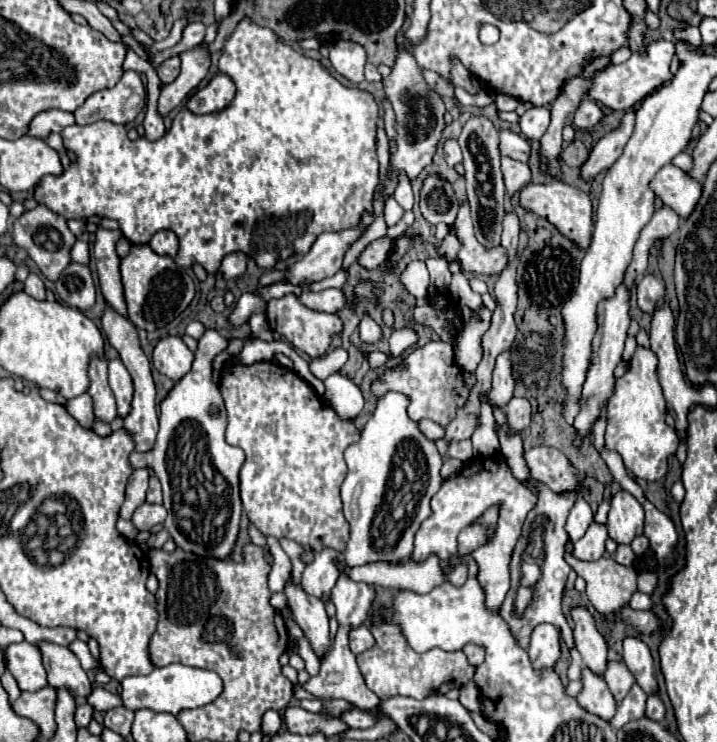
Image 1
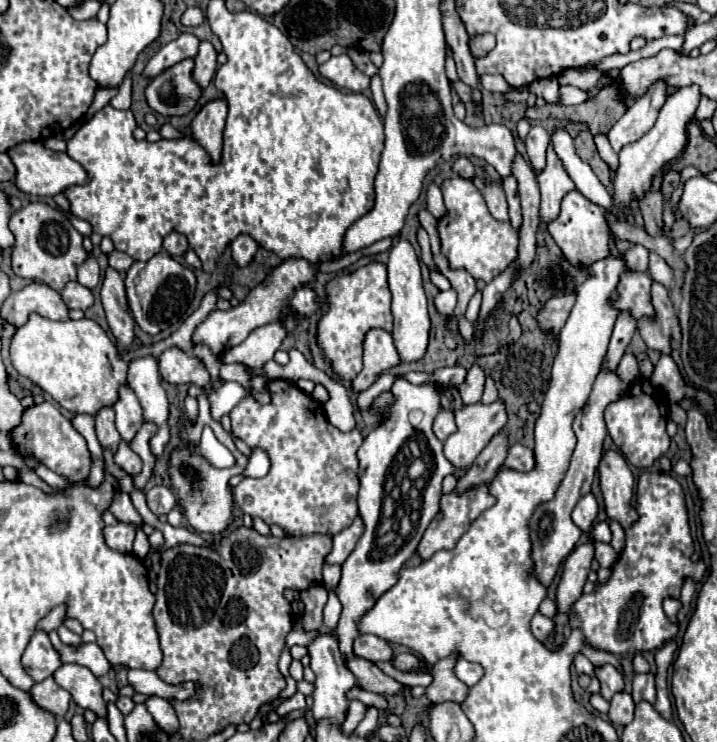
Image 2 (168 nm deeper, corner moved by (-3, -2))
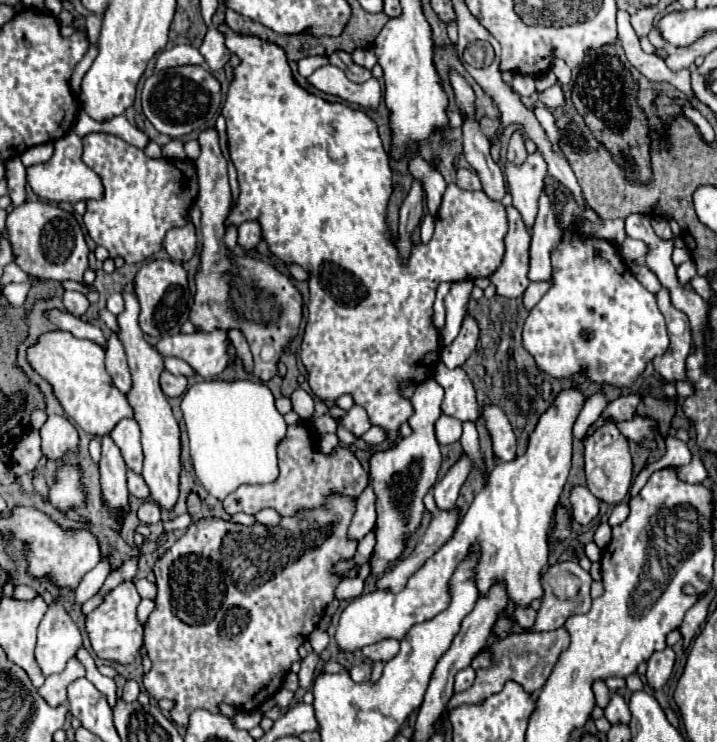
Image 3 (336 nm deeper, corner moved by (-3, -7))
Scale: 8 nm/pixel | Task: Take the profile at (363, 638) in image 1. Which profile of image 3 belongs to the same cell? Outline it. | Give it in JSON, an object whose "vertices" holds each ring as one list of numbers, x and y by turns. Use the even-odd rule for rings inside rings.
{"vertices":[[384,640,384,642,376,642,370,646,362,648,362,654,370,660,370,662,390,662,396,654,398,654,398,642,392,640]]}

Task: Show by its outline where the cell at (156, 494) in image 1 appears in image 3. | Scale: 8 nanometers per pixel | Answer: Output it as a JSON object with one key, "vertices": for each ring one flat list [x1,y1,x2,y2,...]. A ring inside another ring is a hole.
{"vertices":[[148,500,148,502,144,502,144,504,138,508,138,518,140,518,140,522,144,522,144,524,156,524,156,522,160,522,160,518,162,518,162,510,160,510,160,506,158,506,156,502]]}

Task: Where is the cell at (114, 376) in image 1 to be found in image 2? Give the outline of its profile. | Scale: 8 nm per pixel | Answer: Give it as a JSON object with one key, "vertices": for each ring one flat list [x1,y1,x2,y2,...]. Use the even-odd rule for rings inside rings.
{"vertices":[[128,385,120,389,120,399,114,405,114,411,116,411,116,429,122,435,122,439,130,443,132,437,136,437,136,433,140,431,142,407,138,397,132,393]]}

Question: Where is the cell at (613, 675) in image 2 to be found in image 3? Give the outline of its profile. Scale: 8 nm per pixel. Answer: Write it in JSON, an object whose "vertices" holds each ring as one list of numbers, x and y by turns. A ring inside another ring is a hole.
{"vertices":[[612,690,612,694,610,694,610,702,608,702,608,706,604,708,604,716,610,720,610,724,630,722,628,704,626,704,626,700,624,700,616,690]]}

